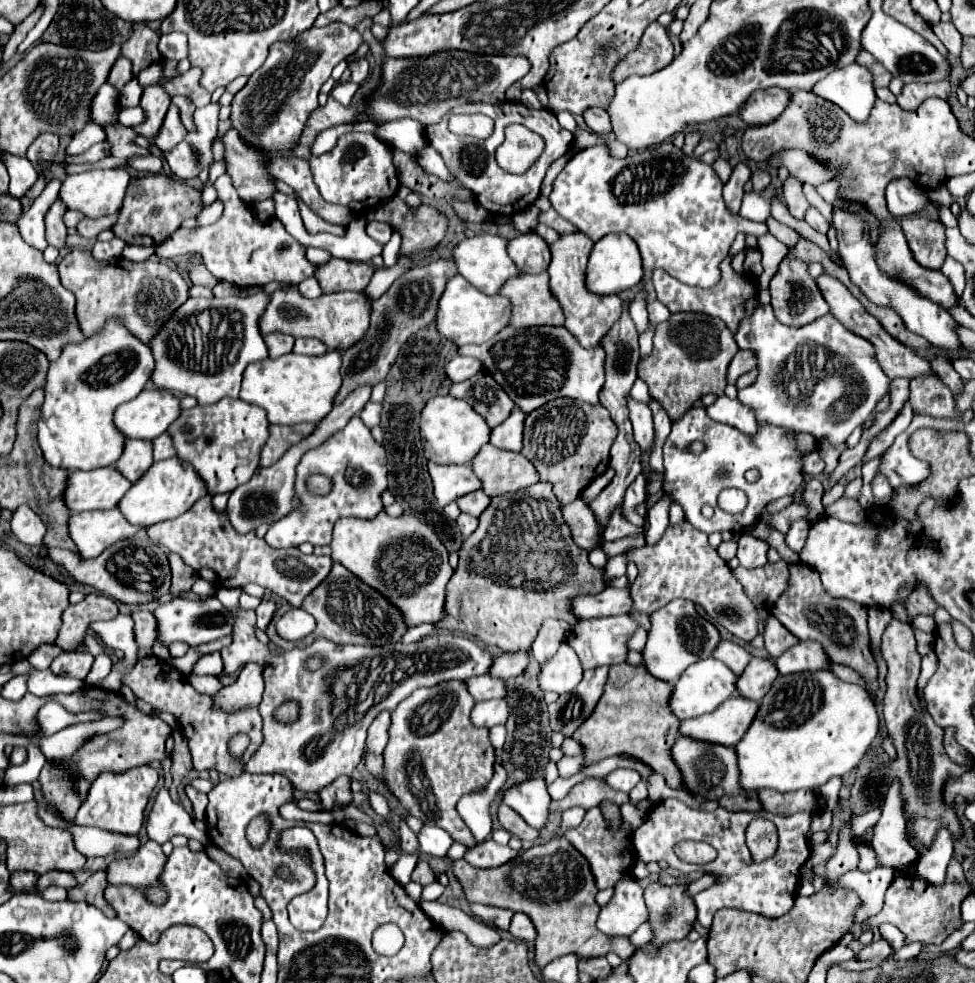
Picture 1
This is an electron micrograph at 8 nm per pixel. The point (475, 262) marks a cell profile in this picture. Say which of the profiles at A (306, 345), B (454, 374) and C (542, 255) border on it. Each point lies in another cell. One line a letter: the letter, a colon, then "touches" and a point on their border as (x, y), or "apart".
A: apart
B: apart
C: touches (511, 258)

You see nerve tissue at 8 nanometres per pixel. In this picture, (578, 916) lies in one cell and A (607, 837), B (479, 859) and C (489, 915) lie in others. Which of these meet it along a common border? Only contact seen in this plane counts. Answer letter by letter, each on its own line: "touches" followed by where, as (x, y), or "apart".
A: touches (585, 860)
B: touches (489, 868)
C: touches (494, 906)

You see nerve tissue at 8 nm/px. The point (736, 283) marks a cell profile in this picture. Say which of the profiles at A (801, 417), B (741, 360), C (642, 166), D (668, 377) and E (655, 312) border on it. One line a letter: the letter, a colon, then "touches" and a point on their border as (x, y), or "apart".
A: touches (745, 317)
B: apart
C: touches (690, 284)
D: touches (707, 314)
E: touches (665, 305)

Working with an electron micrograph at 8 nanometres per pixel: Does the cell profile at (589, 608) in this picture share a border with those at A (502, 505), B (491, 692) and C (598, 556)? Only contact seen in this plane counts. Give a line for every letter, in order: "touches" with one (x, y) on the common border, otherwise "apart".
A: touches (580, 595)
B: apart
C: apart

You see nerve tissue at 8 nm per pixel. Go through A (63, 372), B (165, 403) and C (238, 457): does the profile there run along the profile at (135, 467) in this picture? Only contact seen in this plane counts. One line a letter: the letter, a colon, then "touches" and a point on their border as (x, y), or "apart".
A: touches (121, 453)
B: touches (138, 439)
C: apart

